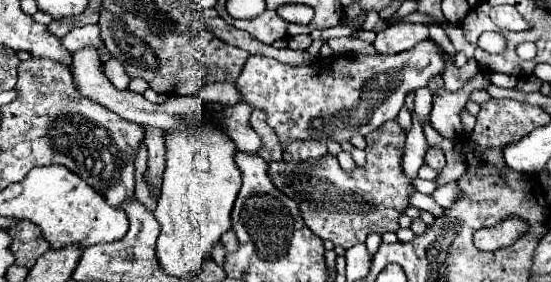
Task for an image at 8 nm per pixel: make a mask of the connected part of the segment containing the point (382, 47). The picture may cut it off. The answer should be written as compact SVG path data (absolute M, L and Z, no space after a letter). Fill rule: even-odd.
M397 23L377 33L373 47L379 53L401 53L429 39L429 27L421 23Z

